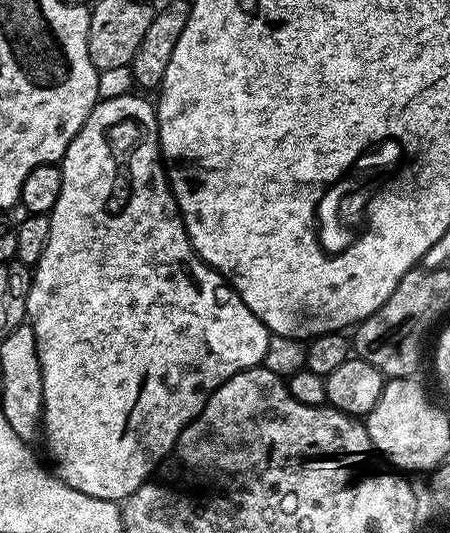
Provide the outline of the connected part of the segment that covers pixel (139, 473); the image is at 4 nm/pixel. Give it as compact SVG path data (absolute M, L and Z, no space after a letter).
M128 93L123 96L100 100L97 106L93 108L92 113L87 117L85 124L79 129L79 133L71 141L71 145L67 145L65 156L61 158L59 164L61 176L63 177L63 189L59 189L59 201L55 201L53 210L48 214L49 220L51 221L51 237L47 237L47 249L43 249L43 257L39 257L39 261L32 268L33 284L29 287L29 296L27 297L27 305L25 306L28 326L32 327L35 333L37 352L39 353L39 365L43 373L41 427L43 428L43 439L45 435L45 443L49 446L49 455L53 458L53 463L51 462L52 470L55 472L57 478L63 480L68 487L71 489L79 489L79 493L87 493L91 497L103 497L104 499L115 499L118 501L128 499L131 493L138 491L150 476L162 466L163 460L173 450L173 446L177 444L177 438L181 436L181 430L197 418L197 414L203 410L206 401L212 397L215 391L221 388L231 377L235 377L235 373L264 364L265 354L268 351L268 343L271 338L271 332L265 328L263 321L259 321L259 317L255 317L255 313L251 313L251 309L247 309L245 302L225 282L225 278L214 267L209 266L209 264L205 263L197 255L197 250L194 249L193 242L189 240L189 234L185 231L185 223L181 220L181 211L177 207L177 199L173 196L173 188L169 185L169 176L161 157L161 141L157 137L157 112L154 104L150 100L148 103L143 96L135 94Z

